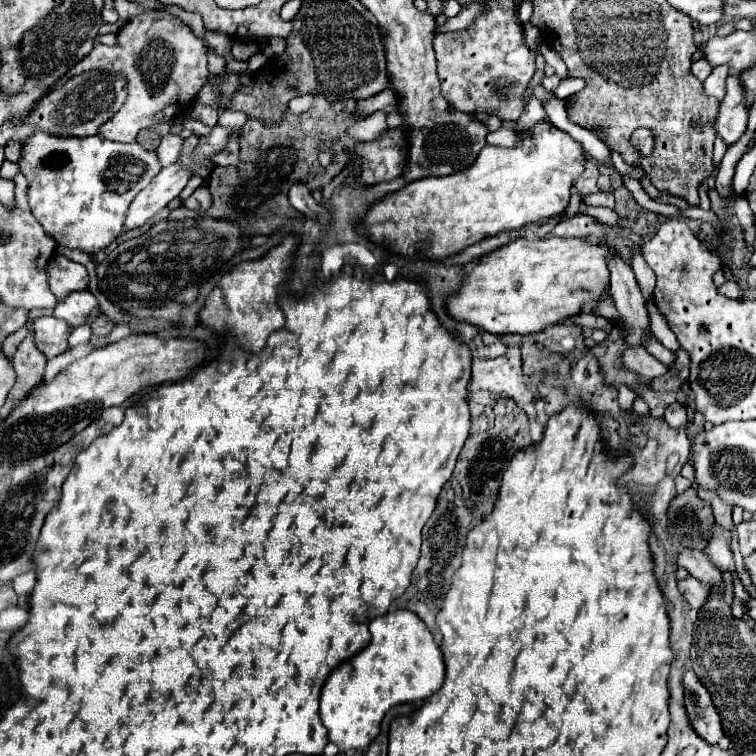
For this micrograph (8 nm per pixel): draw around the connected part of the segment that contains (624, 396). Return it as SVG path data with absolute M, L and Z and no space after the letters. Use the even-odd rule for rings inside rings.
M619 385L617 389L619 389L619 405L621 405L621 409L631 409L633 399L635 399L637 393L629 385Z

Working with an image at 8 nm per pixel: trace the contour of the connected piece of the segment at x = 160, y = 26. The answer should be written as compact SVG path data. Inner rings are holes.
M145 11L127 21L117 33L115 45L95 43L93 51L75 63L53 89L63 87L69 79L85 71L121 73L127 81L127 101L99 127L99 135L117 143L133 143L141 129L183 115L191 107L199 89L209 81L207 47L189 25L165 11Z

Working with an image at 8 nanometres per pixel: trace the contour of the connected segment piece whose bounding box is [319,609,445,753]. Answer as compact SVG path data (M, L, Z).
M397 609L395 613L387 613L381 617L375 617L369 625L371 631L371 641L365 649L361 649L355 657L349 661L341 663L327 679L321 691L321 721L329 731L329 741L333 741L341 753L349 749L359 749L365 751L369 743L379 735L379 725L389 707L407 703L407 701L423 701L431 693L435 693L445 679L445 663L443 663L443 653L441 647L435 643L431 631L427 625L407 609Z

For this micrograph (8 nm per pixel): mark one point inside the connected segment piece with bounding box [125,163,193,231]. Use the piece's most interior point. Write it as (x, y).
(167, 185)

